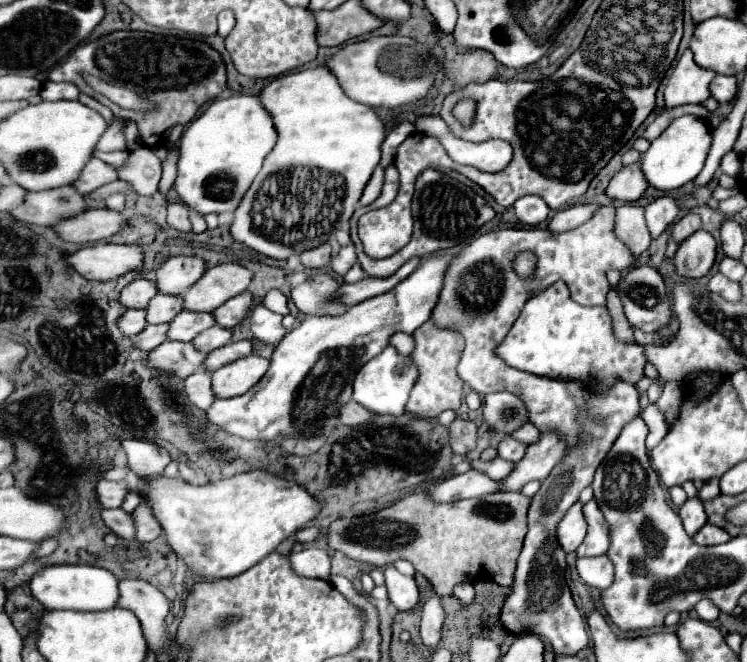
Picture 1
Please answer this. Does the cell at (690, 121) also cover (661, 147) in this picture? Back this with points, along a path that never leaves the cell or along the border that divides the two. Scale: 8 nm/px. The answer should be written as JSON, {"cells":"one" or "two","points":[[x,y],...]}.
{"cells":"one","points":[[684,143]]}

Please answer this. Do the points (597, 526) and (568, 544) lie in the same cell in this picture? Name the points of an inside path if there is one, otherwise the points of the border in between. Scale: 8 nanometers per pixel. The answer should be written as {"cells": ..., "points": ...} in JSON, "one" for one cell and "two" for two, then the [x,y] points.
{"cells":"two","points":[[576,551],[582,545],[582,542],[584,542],[587,534],[588,523],[584,516],[584,504]]}

